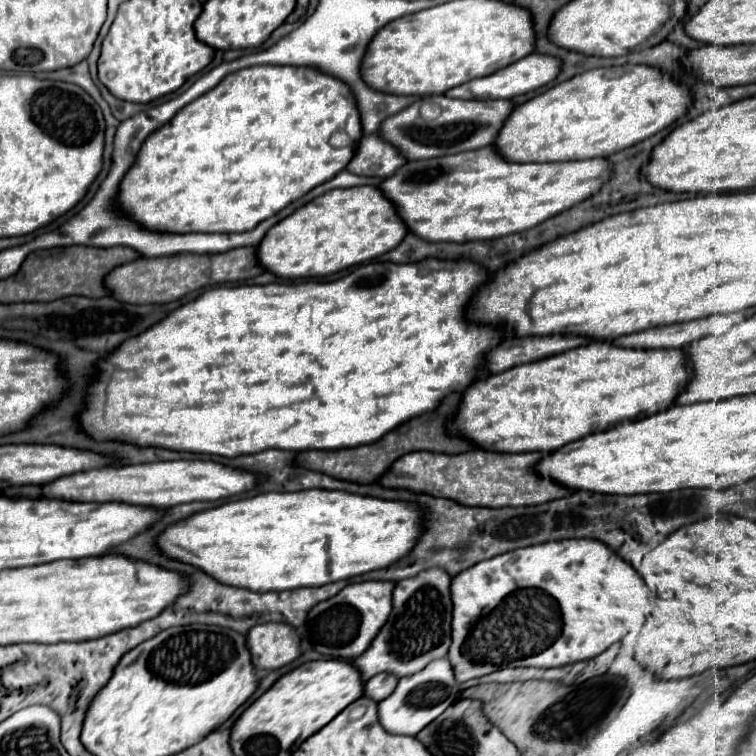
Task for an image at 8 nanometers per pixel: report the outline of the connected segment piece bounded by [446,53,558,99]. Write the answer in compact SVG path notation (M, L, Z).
M532 53L488 77L472 79L464 85L458 85L458 87L446 91L446 95L456 97L456 99L512 99L512 97L536 91L536 89L552 83L556 77L558 77L558 61L554 61L554 57L542 57L542 53Z

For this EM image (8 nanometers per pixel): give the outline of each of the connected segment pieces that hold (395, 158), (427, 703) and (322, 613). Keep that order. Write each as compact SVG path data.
M372 133L362 137L346 169L368 177L376 177L376 175L390 177L404 163L406 163L406 157L398 155L398 149L394 149L394 145L390 145L384 137L380 137L380 133Z
M448 659L432 661L430 665L426 665L426 669L410 677L402 677L394 693L378 703L380 725L394 735L416 735L428 723L432 723L438 715L442 715L452 703L456 703L458 695L460 695L460 689L458 689L458 683L454 679L454 671L450 669Z
M390 581L350 583L338 595L320 601L318 605L314 605L314 609L310 609L308 619L300 629L302 645L326 657L336 659L360 657L370 647L370 641L374 641L374 637L378 635L378 631L382 629L392 611L392 589L394 583Z

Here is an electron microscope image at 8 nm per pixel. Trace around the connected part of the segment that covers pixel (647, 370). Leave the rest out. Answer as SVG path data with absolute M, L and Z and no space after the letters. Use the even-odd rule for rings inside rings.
M596 341L548 359L512 367L470 385L450 431L468 437L482 449L498 453L556 451L586 435L616 427L622 421L644 419L670 409L676 405L678 395L692 381L692 377L694 371L684 349L626 349L616 347L610 341Z

